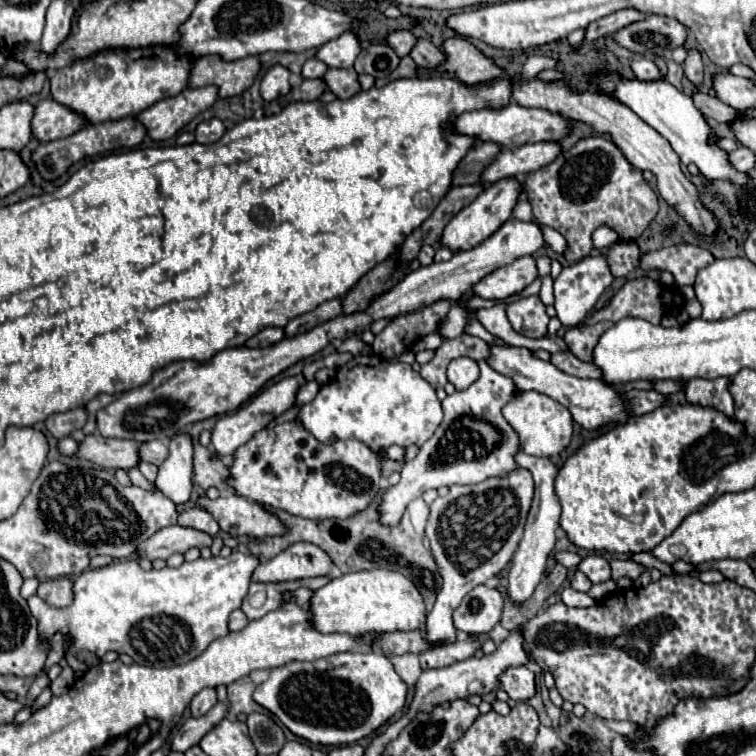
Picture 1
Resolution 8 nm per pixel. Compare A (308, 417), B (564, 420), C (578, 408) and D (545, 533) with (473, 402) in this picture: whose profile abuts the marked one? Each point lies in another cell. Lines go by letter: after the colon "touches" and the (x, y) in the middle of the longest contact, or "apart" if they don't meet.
A: touches (437, 427)
B: touches (508, 422)
C: touches (501, 374)
D: touches (514, 459)

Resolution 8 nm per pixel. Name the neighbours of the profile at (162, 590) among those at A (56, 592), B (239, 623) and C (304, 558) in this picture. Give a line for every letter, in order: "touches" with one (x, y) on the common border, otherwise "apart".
A: touches (59, 607)
B: touches (229, 617)
C: touches (255, 570)

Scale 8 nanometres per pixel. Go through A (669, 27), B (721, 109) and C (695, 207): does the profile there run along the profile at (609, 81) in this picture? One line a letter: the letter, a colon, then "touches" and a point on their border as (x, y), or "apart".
A: apart
B: touches (696, 107)
C: touches (651, 127)

